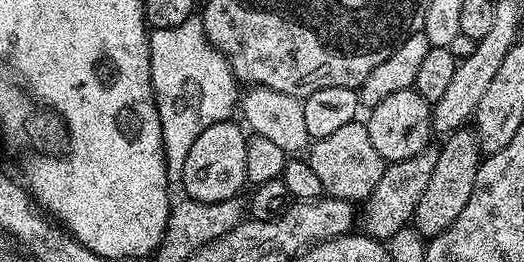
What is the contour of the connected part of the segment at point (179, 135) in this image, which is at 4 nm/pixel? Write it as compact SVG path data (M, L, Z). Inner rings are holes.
M201 19L185 20L180 26L155 28L150 37L150 85L154 88L154 104L162 127L169 179L181 181L184 158L192 150L192 142L216 122L235 115L240 100L234 71L228 62L210 45Z

